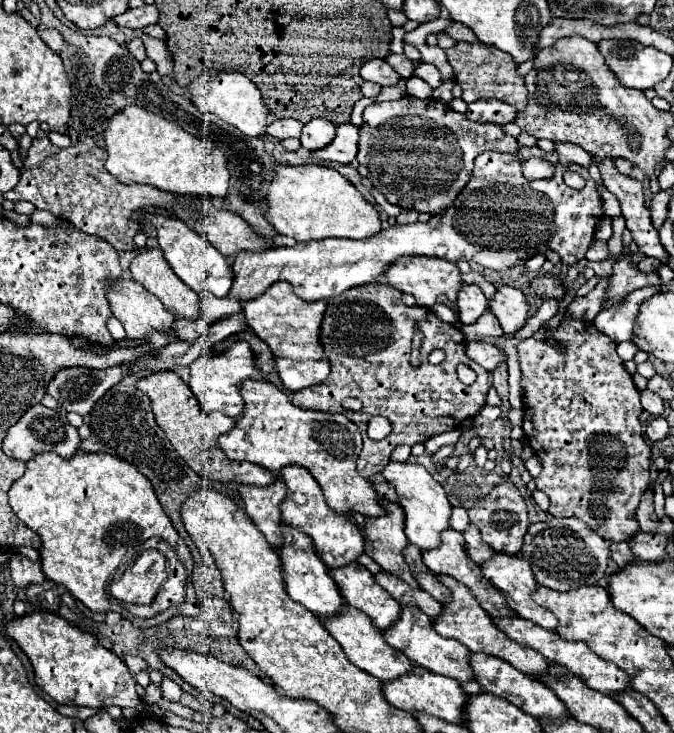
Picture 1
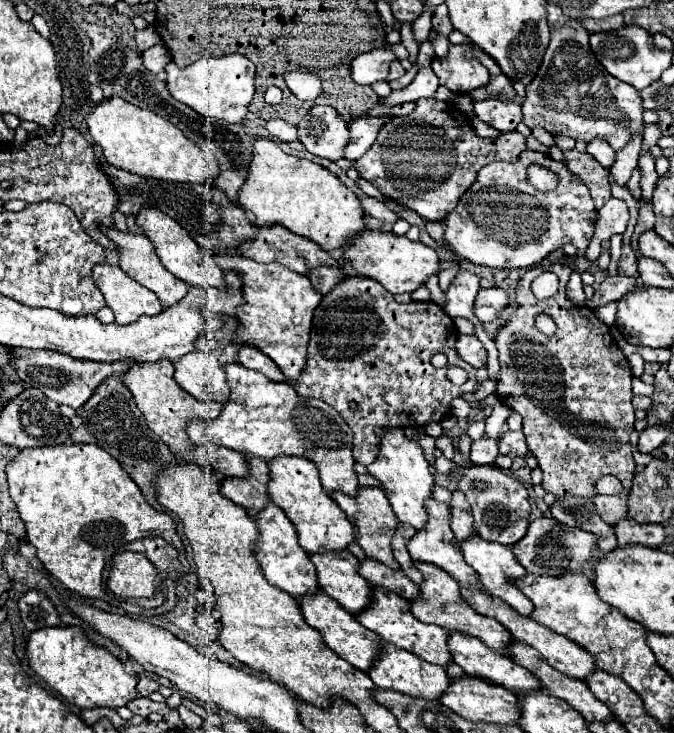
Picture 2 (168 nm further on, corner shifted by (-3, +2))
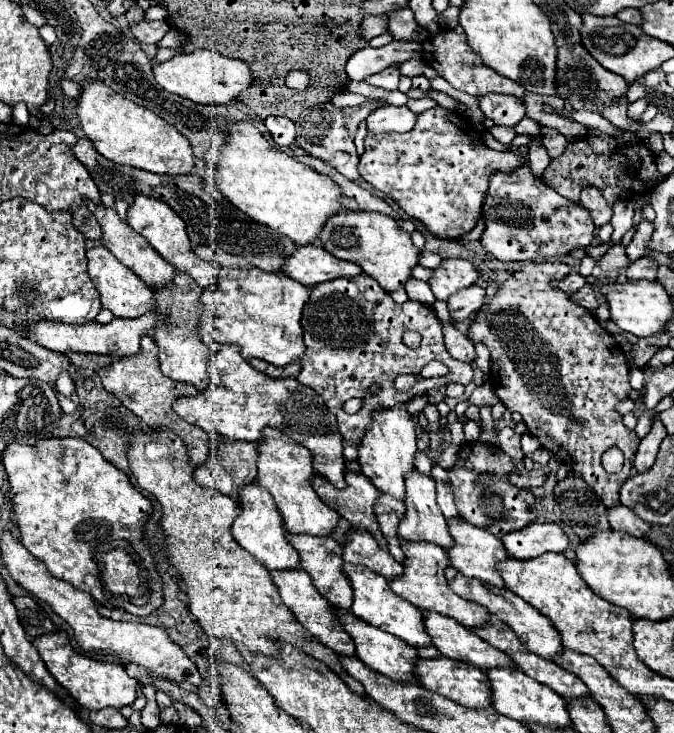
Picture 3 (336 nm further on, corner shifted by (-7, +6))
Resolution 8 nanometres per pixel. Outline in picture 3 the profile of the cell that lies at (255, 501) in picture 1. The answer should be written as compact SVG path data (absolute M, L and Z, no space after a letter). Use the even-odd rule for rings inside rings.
M221 442L207 464L195 470L195 480L203 488L215 488L227 496L235 496L243 486L255 482L257 458L255 444Z

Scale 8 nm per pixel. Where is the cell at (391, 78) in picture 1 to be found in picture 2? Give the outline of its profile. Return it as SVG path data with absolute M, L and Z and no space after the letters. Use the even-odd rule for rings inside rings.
M375 48L371 52L359 54L351 62L351 78L357 84L373 84L385 80L389 74L389 64L397 60L391 48Z

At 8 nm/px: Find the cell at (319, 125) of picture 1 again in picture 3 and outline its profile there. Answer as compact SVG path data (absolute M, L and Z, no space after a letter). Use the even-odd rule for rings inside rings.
M331 102L309 106L301 112L301 116L295 122L295 126L297 126L297 144L307 154L311 154L315 158L321 158L327 164L331 164L333 168L337 168L349 180L359 180L361 178L359 172L357 172L359 156L355 152L353 138L359 130L359 124L369 116L371 108L375 108L375 106L379 106L379 102L369 102L369 104L363 104L363 106L353 106L353 108L337 108Z

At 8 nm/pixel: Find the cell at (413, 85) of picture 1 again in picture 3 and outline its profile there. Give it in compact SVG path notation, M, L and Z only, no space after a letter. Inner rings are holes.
M340 92L331 100L334 106L337 106L338 108L358 106L368 101L370 101L369 98L360 94L354 94L350 92Z

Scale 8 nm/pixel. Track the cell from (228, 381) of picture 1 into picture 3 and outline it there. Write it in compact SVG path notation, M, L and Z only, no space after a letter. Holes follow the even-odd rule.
M179 272L173 280L171 288L157 290L157 312L165 316L165 324L159 324L155 328L155 342L159 346L159 364L161 372L167 378L173 378L177 382L193 384L199 392L211 386L207 366L213 362L213 350L199 338L199 312L201 312L201 296L203 290L197 286L197 282L191 280L191 276L185 276Z

